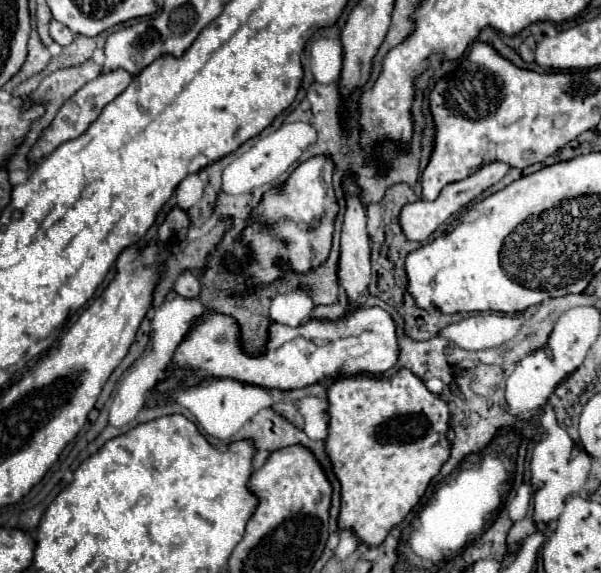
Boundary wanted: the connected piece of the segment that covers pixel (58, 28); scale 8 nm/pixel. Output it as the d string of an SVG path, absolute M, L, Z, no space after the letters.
M51 23L51 37L59 43L59 45L69 45L73 39L75 39L75 35L71 33L71 29L69 27L65 27L63 23Z

